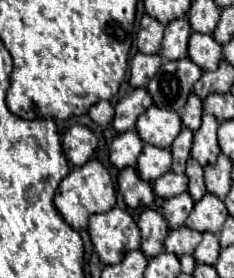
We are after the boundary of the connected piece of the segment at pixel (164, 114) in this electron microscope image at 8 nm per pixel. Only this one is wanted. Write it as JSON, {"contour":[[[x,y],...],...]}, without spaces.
{"contour":[[[159,106],[147,108],[147,112],[143,112],[137,120],[137,134],[141,136],[141,140],[159,148],[169,148],[179,130],[181,130],[179,114]]]}

